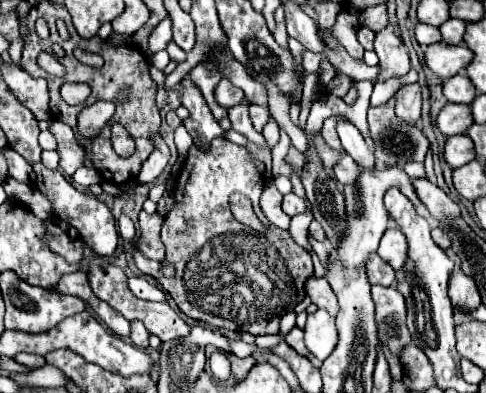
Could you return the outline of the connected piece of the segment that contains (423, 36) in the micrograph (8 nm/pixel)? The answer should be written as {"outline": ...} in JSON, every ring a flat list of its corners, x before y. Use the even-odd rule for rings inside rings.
{"outline":[[418,23,416,25,416,41,426,47,426,45,432,45,432,43,438,43,442,41,442,33,438,27,434,25,426,25,426,23]]}

